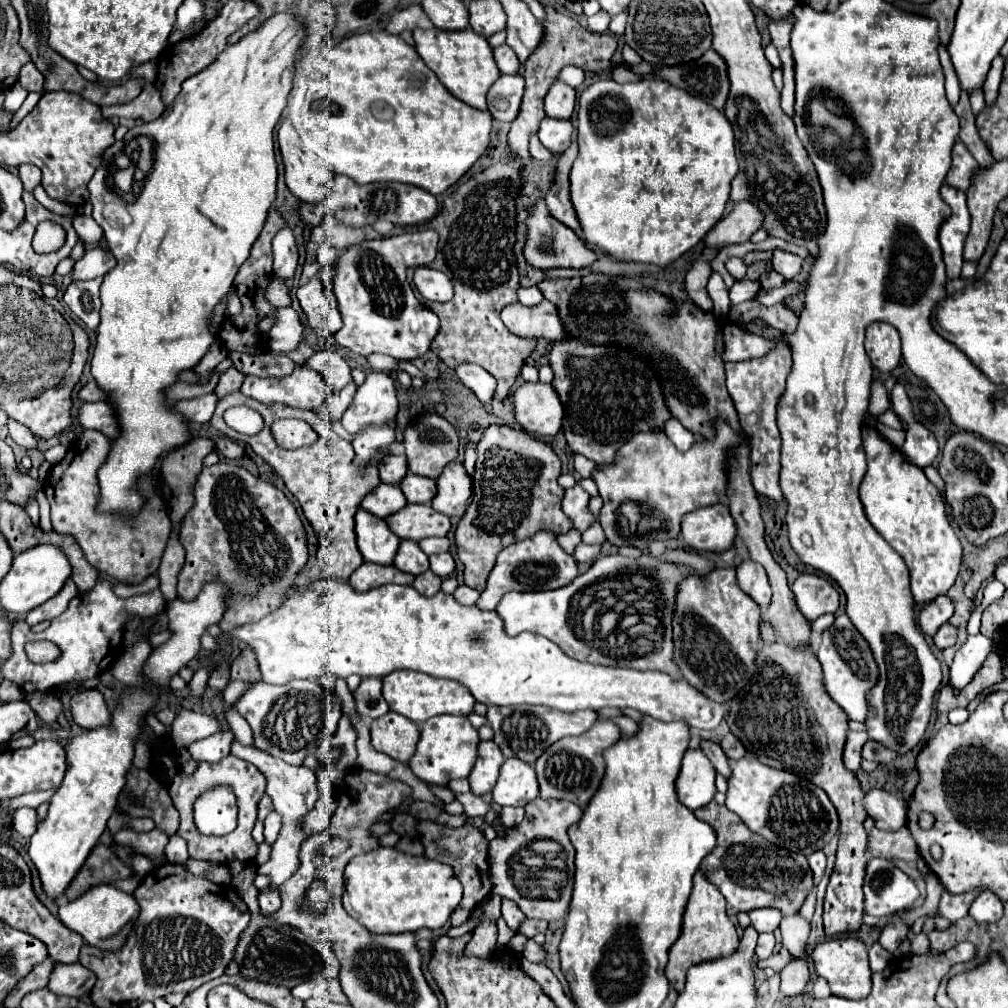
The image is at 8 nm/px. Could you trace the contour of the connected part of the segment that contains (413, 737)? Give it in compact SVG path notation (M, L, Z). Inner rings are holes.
M387 712L369 724L371 746L399 762L407 762L415 752L419 728L415 722L403 718L397 712Z

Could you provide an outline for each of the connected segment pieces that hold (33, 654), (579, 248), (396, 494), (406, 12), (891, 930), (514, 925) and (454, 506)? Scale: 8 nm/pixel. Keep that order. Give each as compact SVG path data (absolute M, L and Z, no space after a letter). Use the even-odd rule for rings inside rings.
M50 641L30 642L25 647L28 658L34 663L55 661L59 655L59 648Z
M537 200L533 206L529 206L527 216L527 242L523 248L525 262L533 268L549 270L549 268L583 268L591 266L597 260L597 254L585 246L585 242L567 226L563 226L559 220L551 218L545 200Z
M383 482L361 500L361 508L379 518L387 518L395 514L405 504L407 504L407 498L403 496L401 488L393 484L383 484Z
M413 4L409 8L397 10L387 24L387 32L389 34L401 34L403 30L415 30L415 28L431 28L431 20L427 18L427 14L423 12L423 8L419 4Z
M895 922L895 924L887 924L887 926L881 930L879 944L881 944L887 952L893 954L905 938L907 938L907 926Z
M503 900L503 918L505 918L507 926L509 926L513 932L517 932L519 926L521 926L521 922L525 920L525 914L515 906L515 902Z
M451 462L437 478L437 494L433 498L433 508L445 516L463 516L471 504L471 478L461 462Z

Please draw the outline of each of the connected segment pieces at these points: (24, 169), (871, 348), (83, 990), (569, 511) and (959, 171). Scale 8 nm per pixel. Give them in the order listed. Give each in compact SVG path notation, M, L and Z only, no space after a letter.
M21 164L19 166L19 178L25 186L25 190L33 190L37 184L41 184L41 170L33 164Z
M887 322L869 324L865 350L871 358L871 364L879 372L883 374L893 372L901 360L901 338L897 334L897 328Z
M55 964L47 988L63 996L87 996L95 984L95 974L81 964Z
M579 484L565 490L563 500L561 500L563 512L571 518L573 528L579 532L587 530L593 522L597 522L597 516L587 510L587 504L589 504L589 494Z
M955 142L953 146L953 164L947 174L947 184L959 190L967 190L971 186L973 174L979 170L979 164L975 158L967 152L963 142Z

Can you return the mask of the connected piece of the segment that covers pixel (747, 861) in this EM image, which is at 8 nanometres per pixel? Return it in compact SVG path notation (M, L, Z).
M709 802L707 806L695 810L695 816L707 822L717 834L717 846L705 856L701 870L727 898L729 916L755 908L777 908L783 916L799 912L813 888L813 872L803 854L779 850L779 846L773 846L763 836L751 832L737 814L717 802Z

